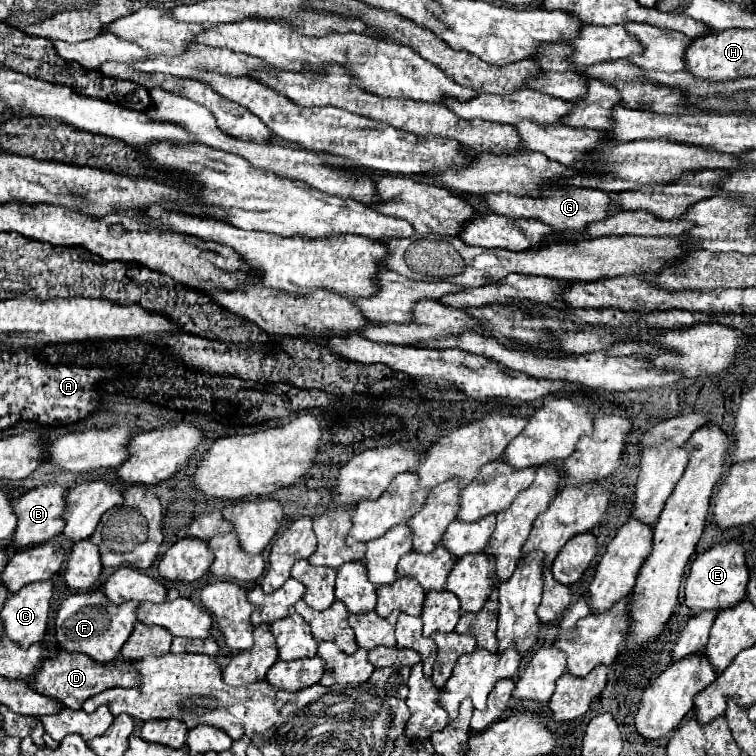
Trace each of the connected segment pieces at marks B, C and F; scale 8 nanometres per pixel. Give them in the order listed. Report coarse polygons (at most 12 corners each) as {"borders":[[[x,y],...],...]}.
{"borders":[[[58,483],[26,491],[14,503],[14,547],[50,541],[66,525]],[[52,581],[6,599],[6,637],[20,647],[46,633]],[[102,589],[66,597],[56,637],[66,651],[114,661],[140,603]]]}

